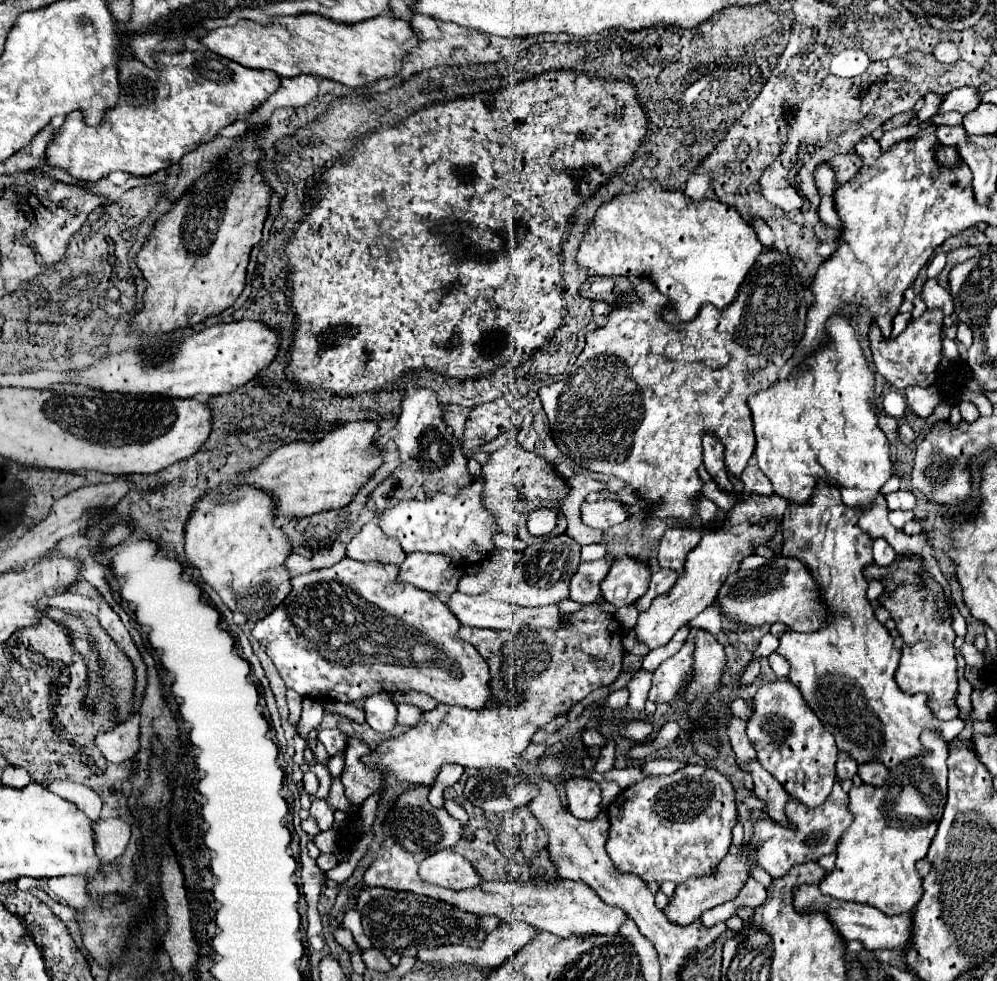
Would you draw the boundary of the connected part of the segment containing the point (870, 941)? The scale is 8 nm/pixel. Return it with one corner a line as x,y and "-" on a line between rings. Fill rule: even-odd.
801,886
795,892
795,908
809,912
809,910
821,910
833,920
835,928
839,934
849,942
849,940
859,940
867,950
883,950
883,948
907,948
911,944
911,934
913,934
913,914
895,914
895,916
885,916
873,906
865,904
855,904
855,902
845,902
845,900
833,900
831,896
821,894
819,886

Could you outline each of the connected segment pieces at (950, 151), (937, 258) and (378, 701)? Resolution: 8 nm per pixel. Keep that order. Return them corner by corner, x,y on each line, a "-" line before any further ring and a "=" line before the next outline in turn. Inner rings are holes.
941,146
941,148
937,150
937,160
939,160
941,164
945,164
945,166
953,166
953,164
957,162
957,158
959,158
959,154
957,154
955,148
=
937,253
928,264
927,267
927,276
928,278
937,278
938,275
943,270
946,264
946,254
944,253
=
373,694
365,700
367,724
375,732
391,732
397,724
397,704
389,694

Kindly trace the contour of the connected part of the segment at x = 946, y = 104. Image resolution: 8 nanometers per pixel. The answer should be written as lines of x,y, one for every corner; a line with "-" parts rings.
965,86
965,88
957,88
957,90
949,92
949,94
945,94
945,100
943,100
941,108
939,108
939,114
949,112
949,110
967,114
967,112
973,112
979,104
981,104
981,94
975,88

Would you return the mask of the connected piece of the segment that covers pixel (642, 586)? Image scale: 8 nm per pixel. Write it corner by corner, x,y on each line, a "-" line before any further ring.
623,556
613,562
609,574
601,582
603,598
615,608
629,606
647,592
649,578
651,570
647,564
631,556

